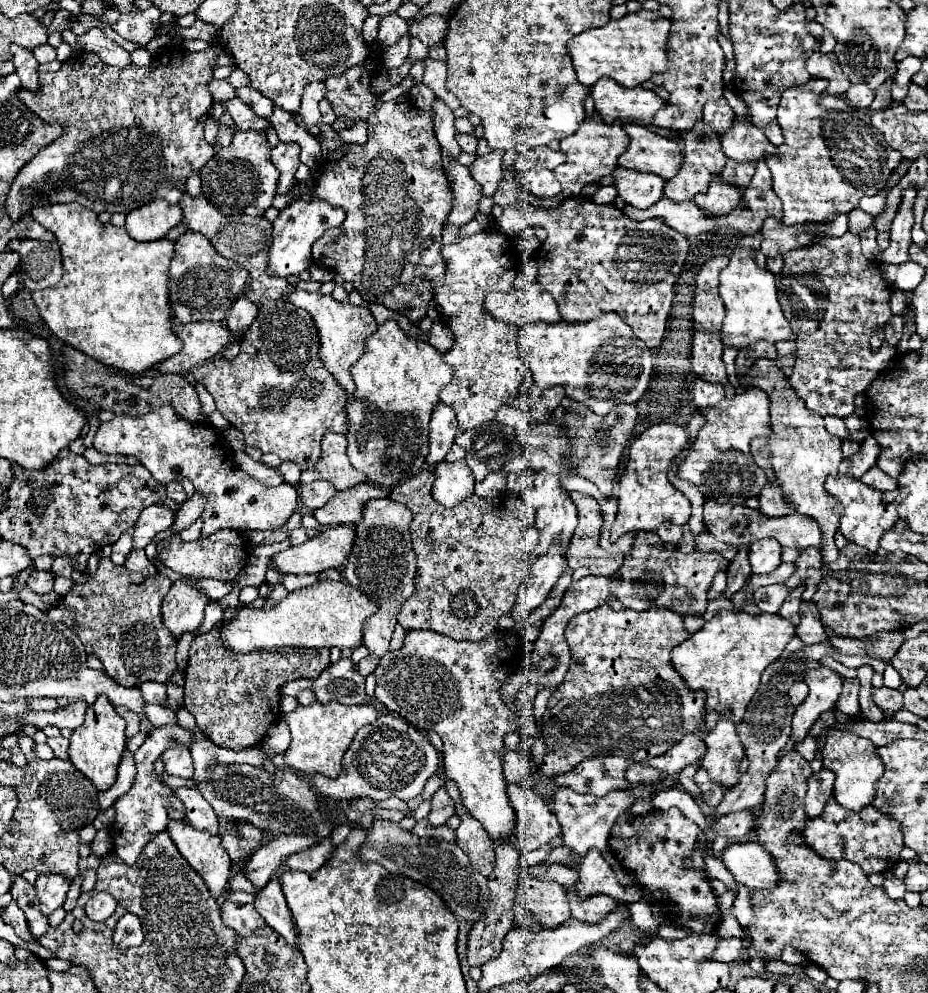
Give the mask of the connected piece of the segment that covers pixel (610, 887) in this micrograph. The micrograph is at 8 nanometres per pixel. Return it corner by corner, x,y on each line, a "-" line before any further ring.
595,847
581,859
579,877
581,879
579,879
579,885
575,885
575,889
581,895
605,893
605,895
609,895
609,897
613,897
617,901
625,901
625,903
633,903
633,901
639,901
643,897
639,885
623,887
617,881
615,871
605,861
603,853
599,849
595,849

